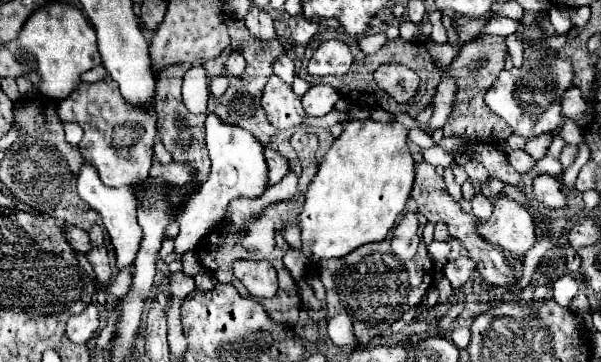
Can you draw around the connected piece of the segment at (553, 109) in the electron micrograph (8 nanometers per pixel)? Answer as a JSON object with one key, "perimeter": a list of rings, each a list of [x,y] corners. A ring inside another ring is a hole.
{"perimeter":[[[520,25],[520,35],[526,37],[524,43],[524,67],[502,71],[494,85],[488,89],[484,101],[486,105],[502,117],[516,135],[522,135],[526,139],[538,137],[544,133],[554,133],[562,125],[560,117],[560,95],[572,85],[574,71],[570,67],[570,61],[560,59],[558,55],[550,57],[544,45],[530,45],[530,39],[540,39],[540,25]]]}

